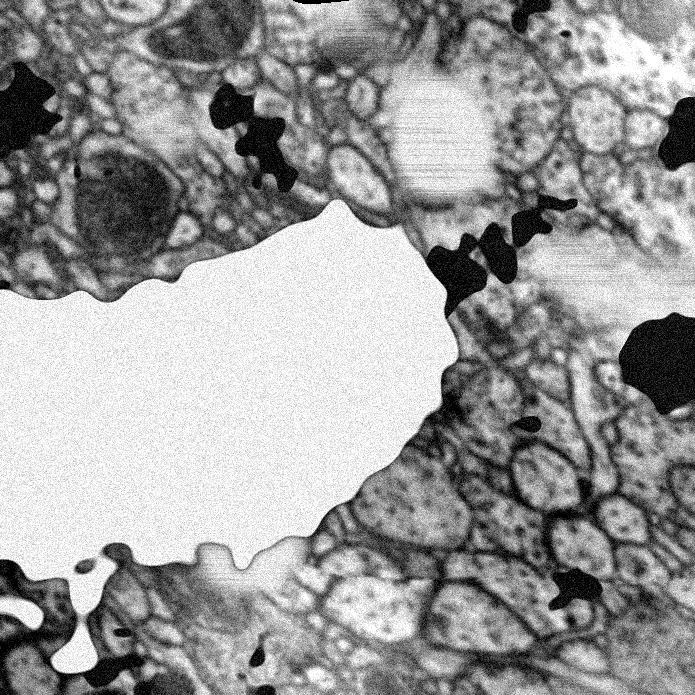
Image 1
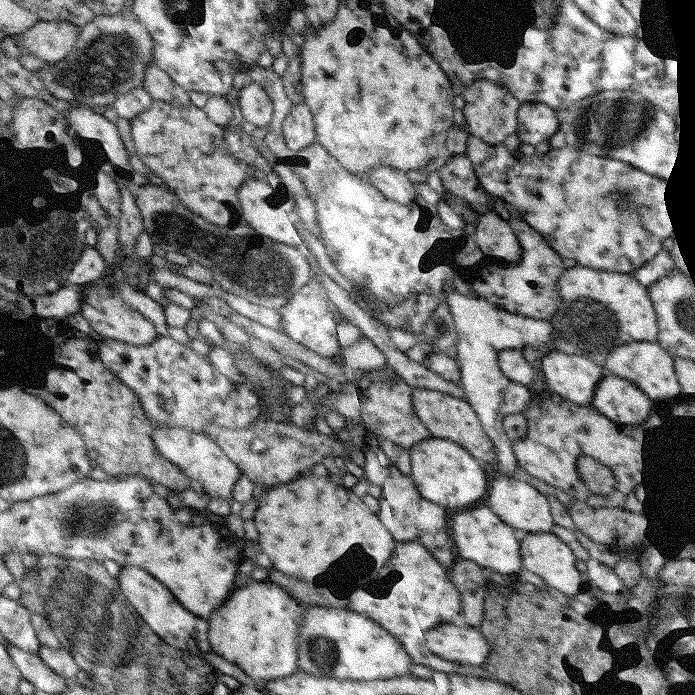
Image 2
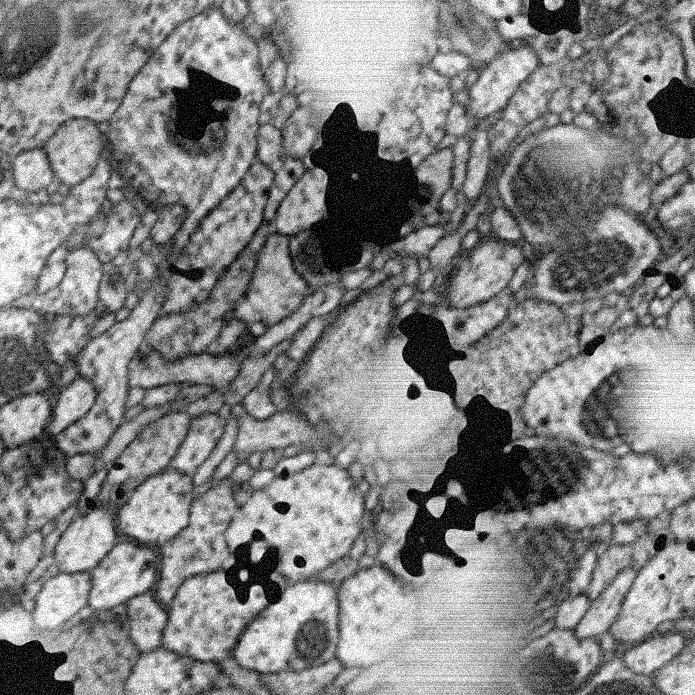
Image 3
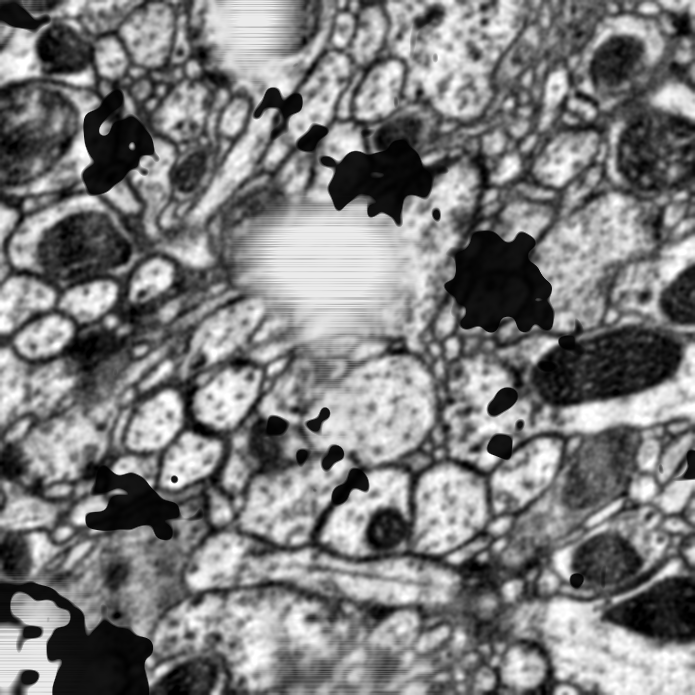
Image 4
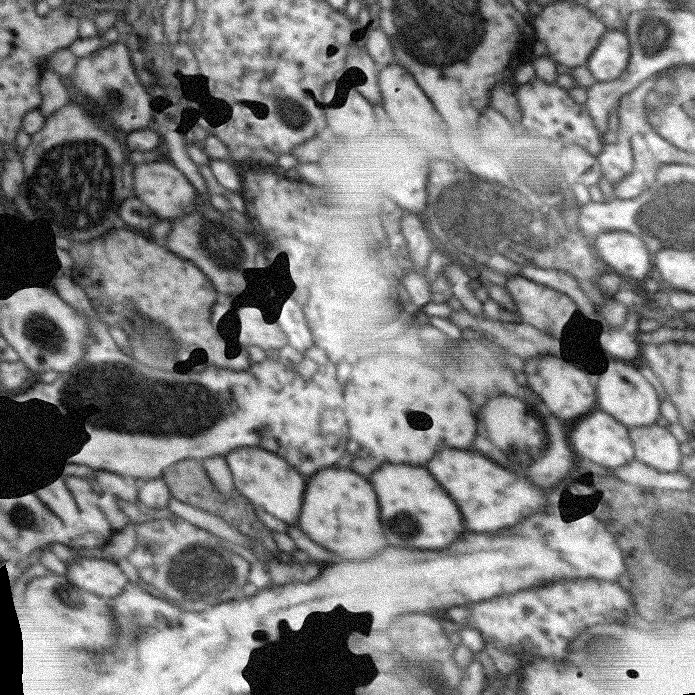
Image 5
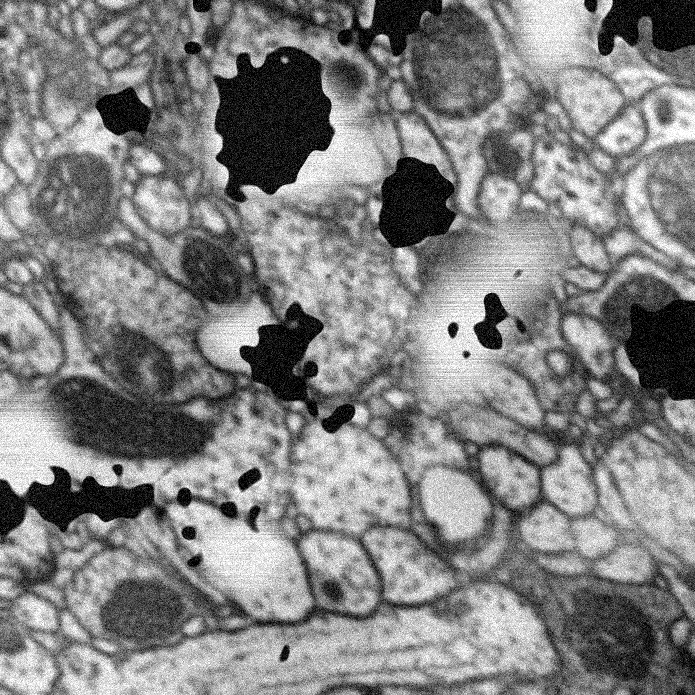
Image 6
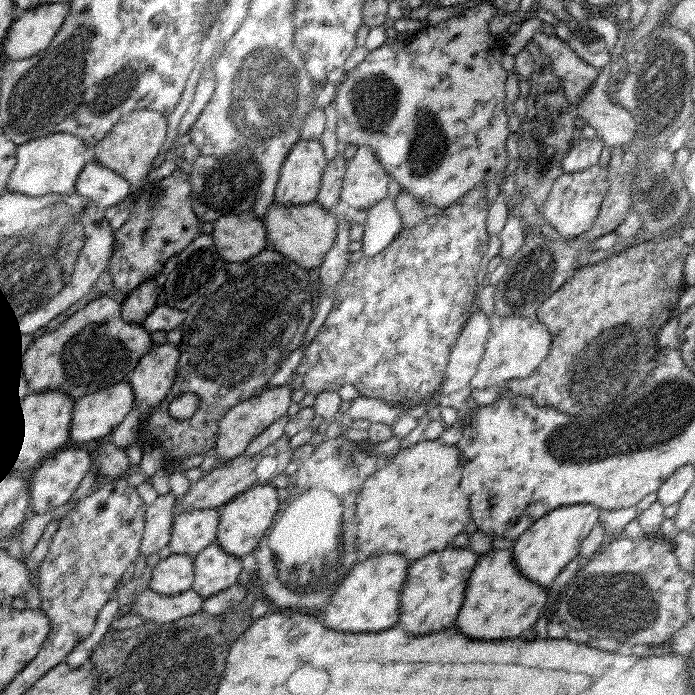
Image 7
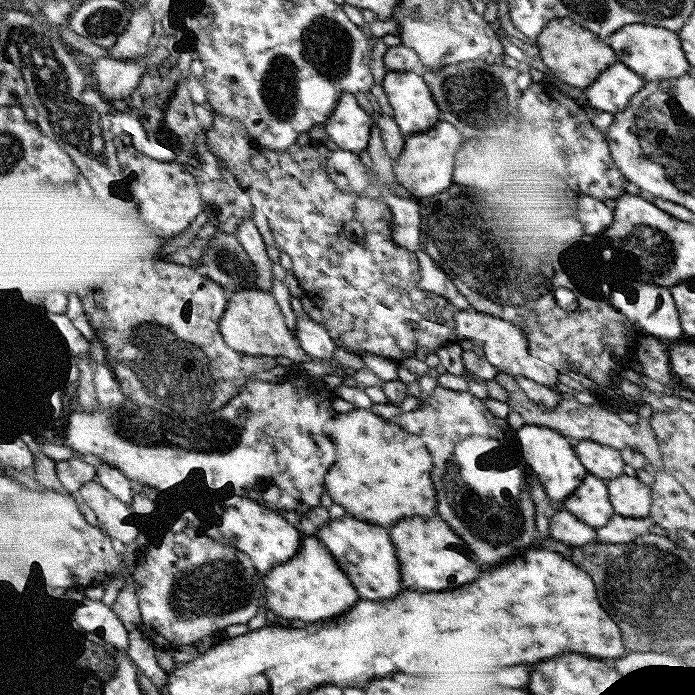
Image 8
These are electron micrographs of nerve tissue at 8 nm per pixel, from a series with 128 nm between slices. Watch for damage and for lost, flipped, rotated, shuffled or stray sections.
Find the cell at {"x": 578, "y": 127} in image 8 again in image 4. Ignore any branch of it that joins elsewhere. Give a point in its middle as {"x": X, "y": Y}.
{"x": 180, "y": 116}

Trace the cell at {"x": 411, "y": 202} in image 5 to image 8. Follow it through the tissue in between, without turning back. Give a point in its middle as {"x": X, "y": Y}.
{"x": 426, "y": 168}

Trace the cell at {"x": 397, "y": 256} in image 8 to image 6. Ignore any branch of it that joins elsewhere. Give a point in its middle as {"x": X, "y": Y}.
{"x": 348, "y": 312}

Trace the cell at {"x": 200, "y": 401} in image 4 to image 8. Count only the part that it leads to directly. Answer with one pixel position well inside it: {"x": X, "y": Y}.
{"x": 548, "y": 455}

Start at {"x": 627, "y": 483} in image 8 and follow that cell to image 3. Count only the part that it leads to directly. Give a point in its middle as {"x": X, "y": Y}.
{"x": 61, "y": 596}

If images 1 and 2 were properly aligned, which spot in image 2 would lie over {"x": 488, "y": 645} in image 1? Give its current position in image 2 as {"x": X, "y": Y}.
{"x": 380, "y": 671}

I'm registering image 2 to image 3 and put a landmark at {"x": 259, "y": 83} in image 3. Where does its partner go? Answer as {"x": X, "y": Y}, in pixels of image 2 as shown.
{"x": 299, "y": 63}

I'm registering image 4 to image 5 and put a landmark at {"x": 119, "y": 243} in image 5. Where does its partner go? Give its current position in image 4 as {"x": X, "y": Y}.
{"x": 618, "y": 204}

